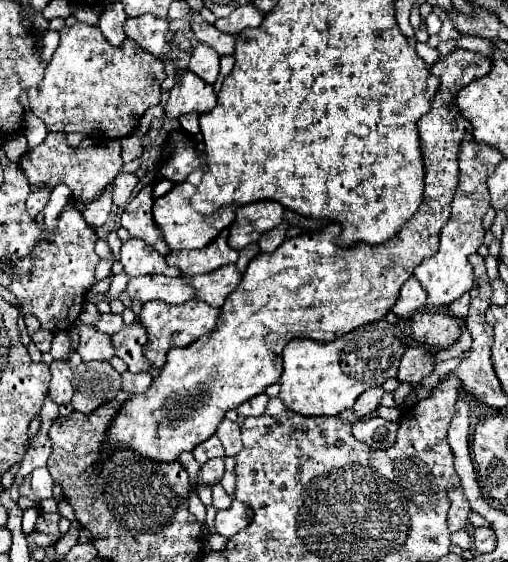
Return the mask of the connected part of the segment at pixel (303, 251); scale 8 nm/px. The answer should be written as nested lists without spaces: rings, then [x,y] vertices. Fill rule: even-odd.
[[[456,49],[432,65],[432,74],[440,78],[440,87],[432,99],[432,111],[428,115],[422,115],[418,123],[420,149],[424,157],[424,193],[422,203],[412,219],[408,219],[406,225],[382,245],[368,245],[360,241],[350,247],[340,247],[336,241],[342,227],[340,223],[332,221],[322,227],[322,231],[288,237],[274,253],[258,253],[244,271],[240,285],[224,301],[212,333],[190,343],[188,347],[174,347],[172,351],[168,351],[166,365],[160,367],[158,375],[152,379],[152,385],[144,393],[136,393],[122,403],[120,411],[108,425],[104,449],[100,453],[102,459],[110,457],[116,451],[134,451],[160,463],[178,461],[182,451],[192,451],[198,443],[216,433],[216,427],[220,425],[228,409],[236,409],[250,397],[264,393],[268,385],[280,379],[282,349],[292,337],[332,341],[360,325],[382,319],[394,307],[398,291],[402,283],[412,277],[414,267],[438,251],[440,229],[450,219],[450,203],[458,183],[458,147],[472,133],[470,123],[456,111],[454,97],[464,85],[486,75],[488,69],[488,57],[464,49]]]

